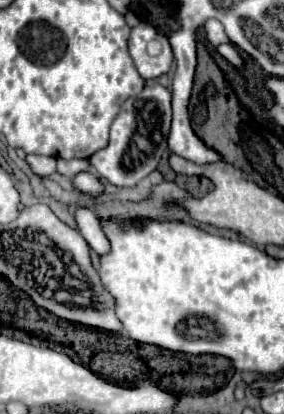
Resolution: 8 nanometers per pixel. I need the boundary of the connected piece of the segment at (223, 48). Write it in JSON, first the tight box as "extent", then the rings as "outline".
{"extent":[216,44,244,67],"outline":[[[221,44],[216,49],[220,55],[222,55],[235,67],[241,67],[244,64],[243,59],[241,58],[235,47],[231,44]]]}

